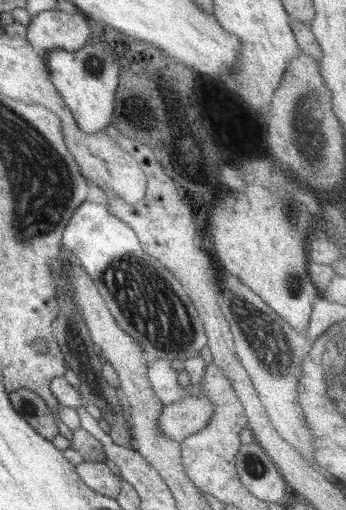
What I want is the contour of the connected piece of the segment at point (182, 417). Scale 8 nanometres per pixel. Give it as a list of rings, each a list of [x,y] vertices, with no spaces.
[[[190,395],[163,407],[158,416],[162,433],[176,442],[200,432],[212,416],[212,401],[206,395]]]

